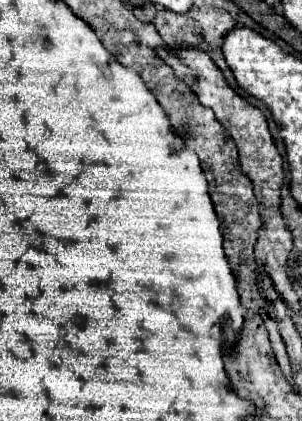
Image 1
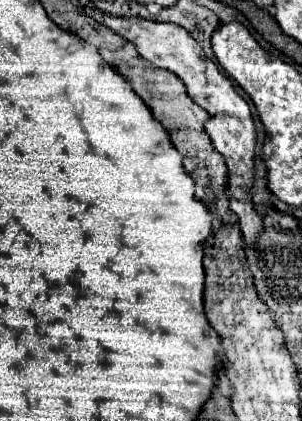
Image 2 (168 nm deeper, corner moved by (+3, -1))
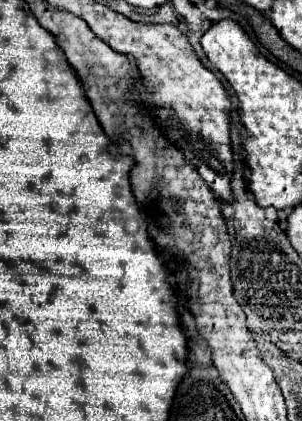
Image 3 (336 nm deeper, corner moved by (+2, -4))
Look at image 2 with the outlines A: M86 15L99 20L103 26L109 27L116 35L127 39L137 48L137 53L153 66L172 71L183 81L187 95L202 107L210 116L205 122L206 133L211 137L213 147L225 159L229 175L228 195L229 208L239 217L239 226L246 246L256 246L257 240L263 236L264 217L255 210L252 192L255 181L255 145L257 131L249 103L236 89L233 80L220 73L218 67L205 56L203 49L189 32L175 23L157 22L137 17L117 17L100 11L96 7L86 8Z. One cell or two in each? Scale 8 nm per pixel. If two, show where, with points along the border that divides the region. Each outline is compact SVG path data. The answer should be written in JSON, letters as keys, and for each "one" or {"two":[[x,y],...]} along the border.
{"A":"one"}

